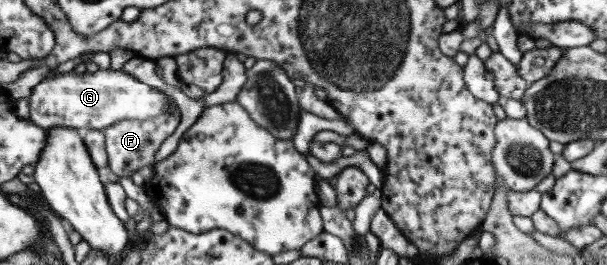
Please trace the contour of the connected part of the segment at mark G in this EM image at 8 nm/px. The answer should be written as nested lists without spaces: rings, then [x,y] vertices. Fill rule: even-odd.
[[[111,68],[94,73],[60,73],[44,78],[32,87],[26,99],[30,107],[30,120],[46,130],[52,127],[100,130],[123,120],[155,119],[172,111],[167,94],[122,69]]]

